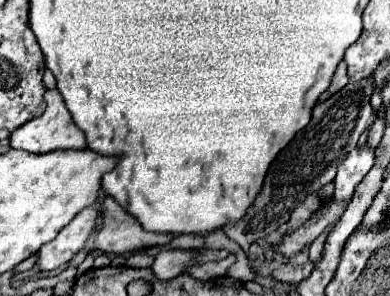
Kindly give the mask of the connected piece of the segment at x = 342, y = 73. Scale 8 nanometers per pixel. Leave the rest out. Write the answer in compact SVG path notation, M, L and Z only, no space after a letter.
M340 62L340 66L338 66L338 70L336 70L336 76L334 76L334 80L332 80L332 84L330 84L330 88L320 96L320 100L326 100L326 98L330 98L334 92L338 92L338 90L342 90L344 86L348 84L348 74L346 74L346 64L344 62Z

